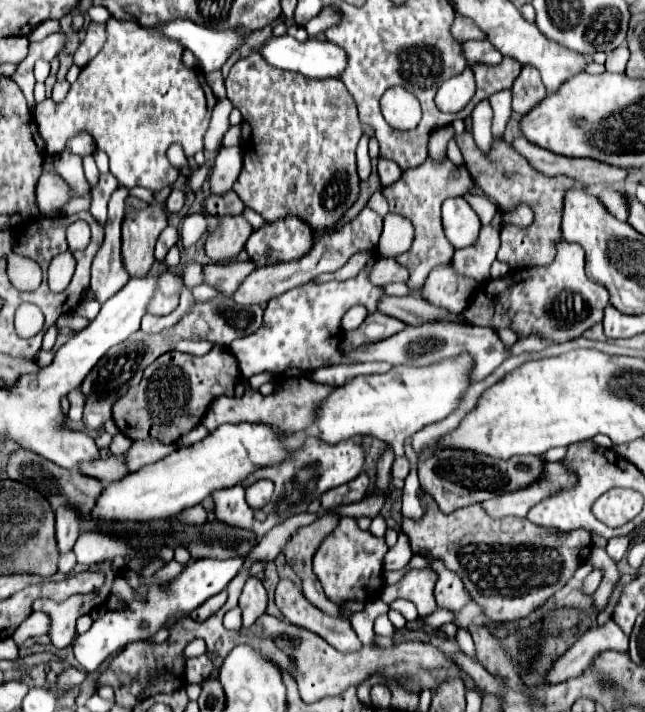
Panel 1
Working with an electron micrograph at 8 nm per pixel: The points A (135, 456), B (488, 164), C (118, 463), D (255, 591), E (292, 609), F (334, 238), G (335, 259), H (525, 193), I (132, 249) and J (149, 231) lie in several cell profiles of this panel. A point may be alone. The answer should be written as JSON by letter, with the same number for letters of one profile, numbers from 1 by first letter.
{"A":1,"B":2,"C":3,"D":4,"E":5,"F":6,"G":6,"H":2,"I":7,"J":7}

